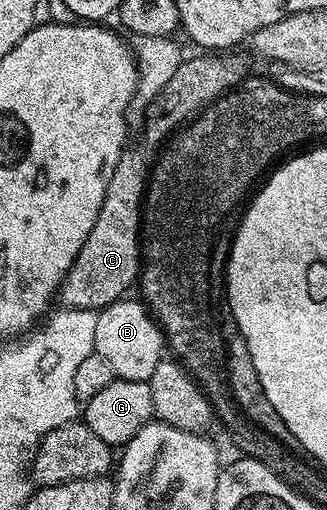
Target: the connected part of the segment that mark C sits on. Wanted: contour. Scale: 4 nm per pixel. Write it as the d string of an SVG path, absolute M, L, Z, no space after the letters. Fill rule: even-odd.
M197 52L194 58L186 57L179 64L179 68L175 68L175 76L171 76L171 80L167 80L167 84L163 86L161 91L159 91L154 98L148 103L149 106L145 110L145 131L141 134L141 139L137 143L126 145L125 151L119 156L119 164L115 164L115 172L111 176L111 180L107 184L107 192L105 193L105 199L103 204L99 208L99 216L95 216L95 224L91 228L91 232L87 236L87 240L83 244L83 248L79 248L79 256L75 256L75 260L71 264L69 273L65 275L64 282L61 283L59 287L59 302L62 307L71 310L95 310L101 311L105 306L109 306L112 302L118 302L124 299L129 289L134 289L135 283L139 278L139 271L141 268L141 248L143 245L143 199L145 197L145 188L149 180L149 175L151 173L151 163L156 159L159 151L162 149L163 143L180 127L182 124L188 123L190 120L197 117L206 106L209 106L213 101L223 94L228 94L230 90L234 89L246 77L245 66L237 58L225 58L229 56L218 56L213 52Z

